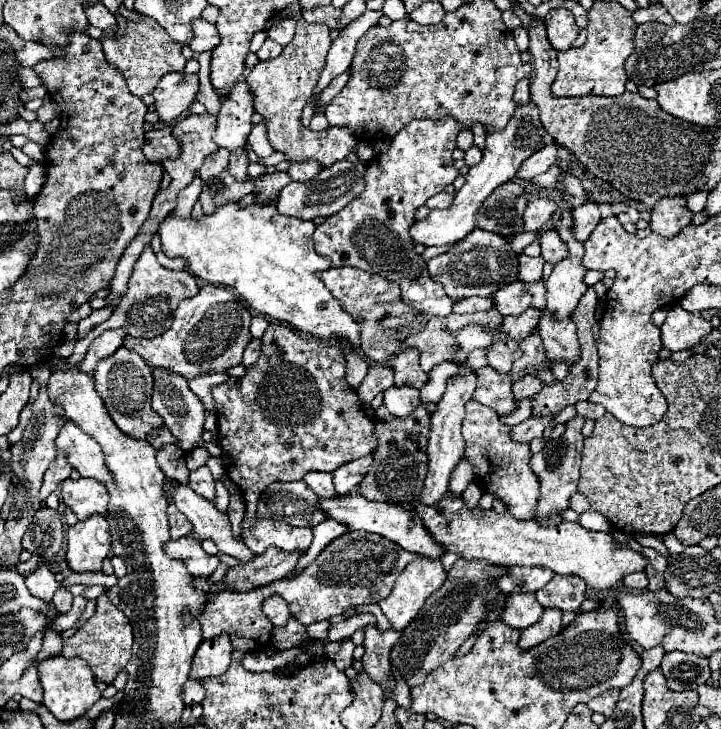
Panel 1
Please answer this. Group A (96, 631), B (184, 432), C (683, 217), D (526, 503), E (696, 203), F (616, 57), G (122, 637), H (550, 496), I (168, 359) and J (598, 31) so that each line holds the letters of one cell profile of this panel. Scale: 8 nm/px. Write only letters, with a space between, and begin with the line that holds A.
A G
B
C
D
E
F J
H
I

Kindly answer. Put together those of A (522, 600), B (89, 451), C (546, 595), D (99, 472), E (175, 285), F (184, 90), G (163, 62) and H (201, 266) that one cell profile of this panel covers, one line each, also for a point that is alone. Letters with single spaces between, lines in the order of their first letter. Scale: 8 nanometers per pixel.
A
B D
C
E
F
G
H

